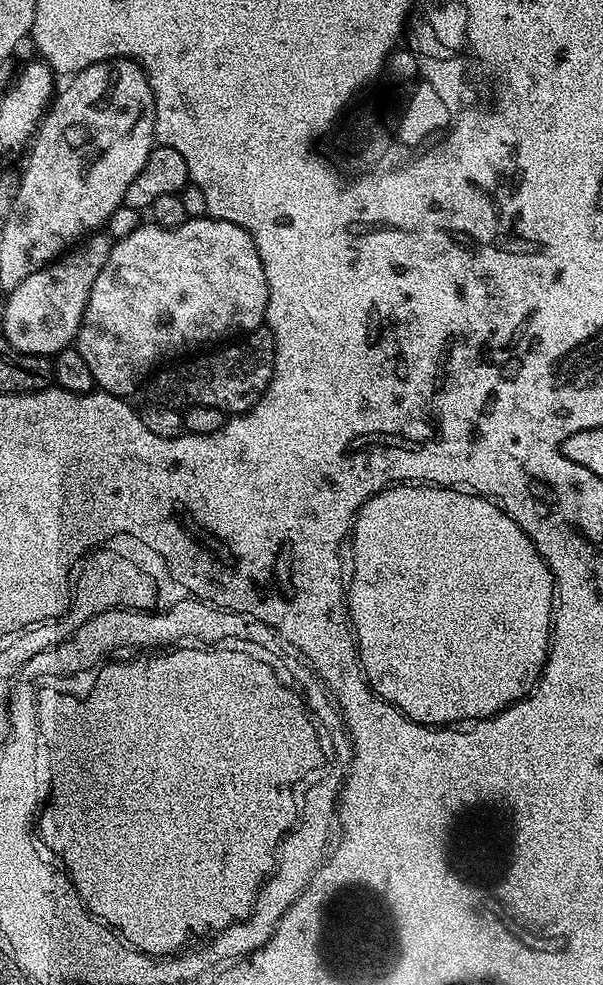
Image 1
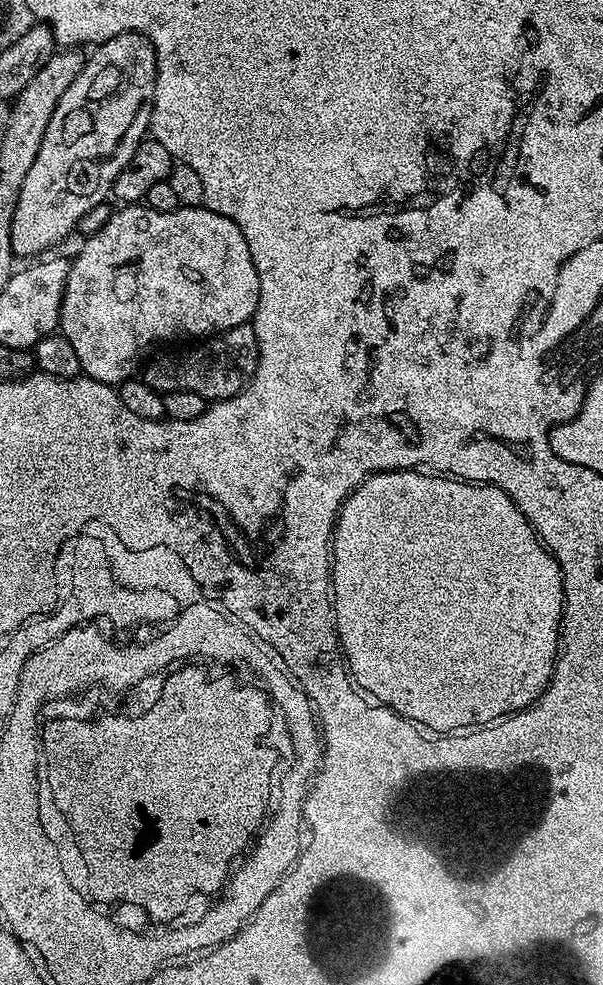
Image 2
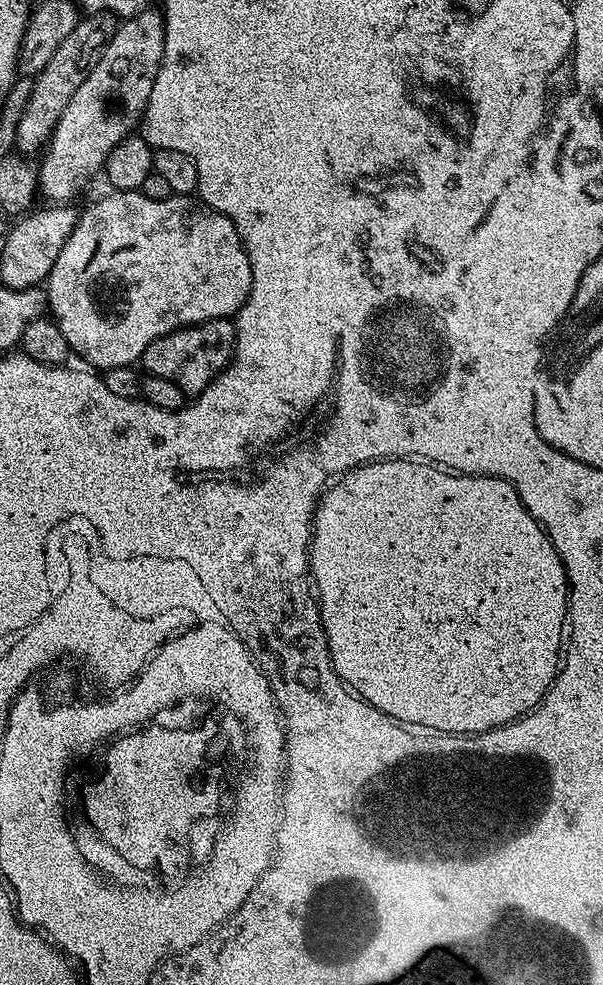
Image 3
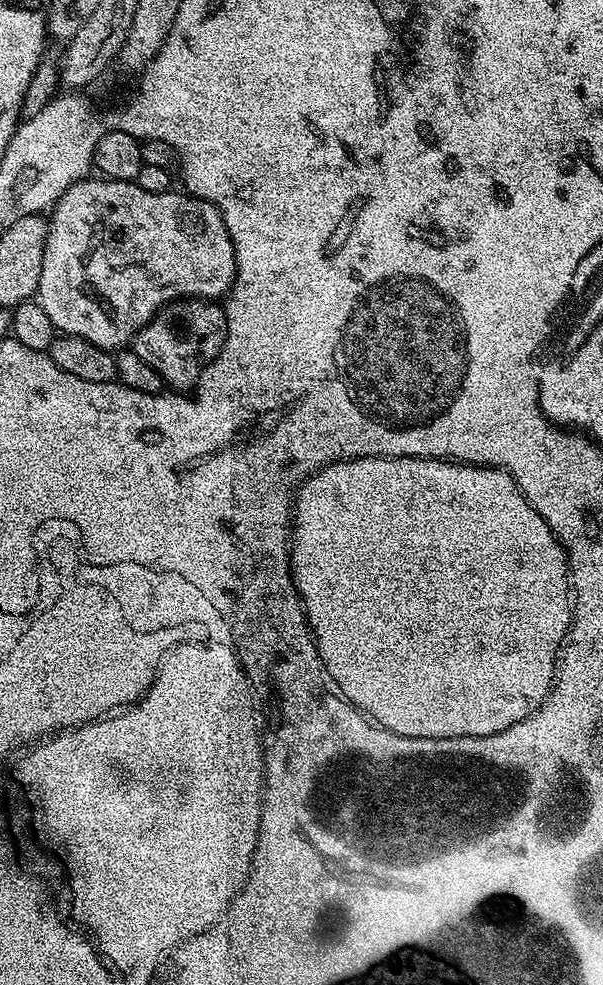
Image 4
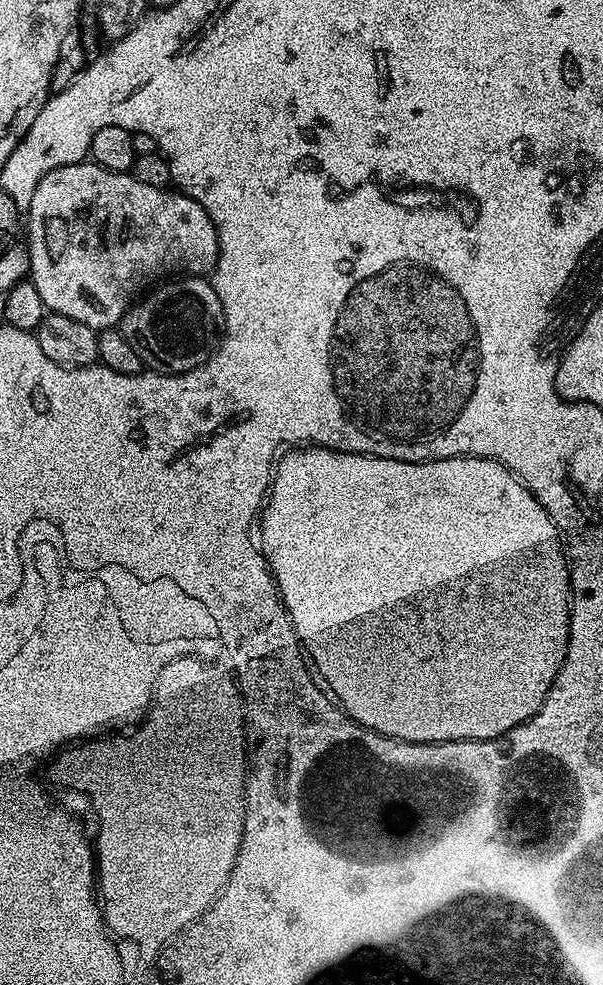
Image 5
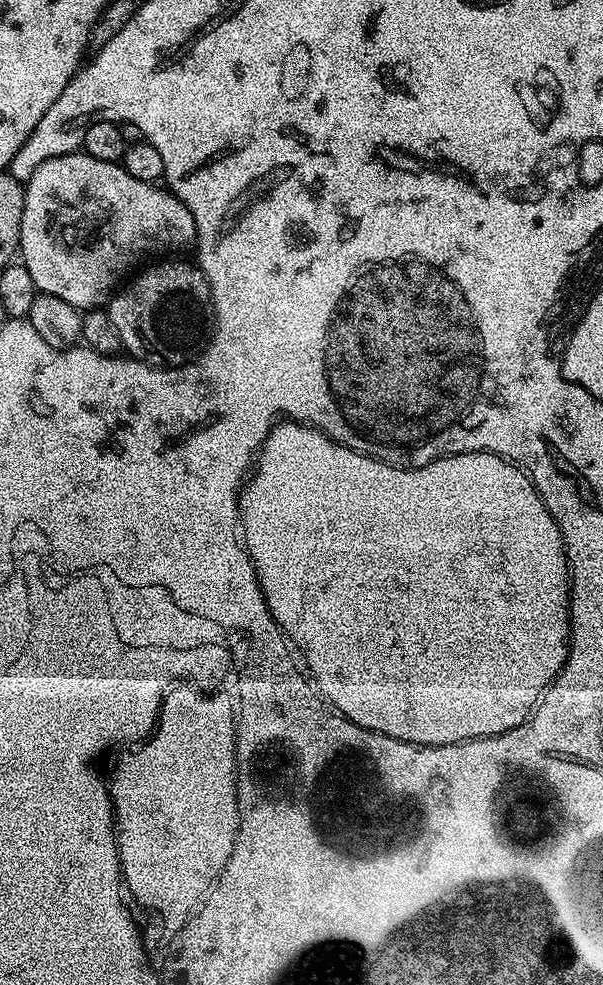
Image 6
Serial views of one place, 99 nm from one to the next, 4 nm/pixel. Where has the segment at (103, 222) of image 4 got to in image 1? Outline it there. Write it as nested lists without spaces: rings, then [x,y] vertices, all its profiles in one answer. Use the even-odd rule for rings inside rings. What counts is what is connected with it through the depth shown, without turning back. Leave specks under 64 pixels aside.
[[[209,215],[190,218],[185,224],[177,228],[163,228],[151,222],[144,222],[132,233],[113,243],[102,270],[94,278],[94,286],[90,290],[90,298],[86,302],[84,323],[80,325],[74,346],[78,350],[78,354],[82,354],[82,359],[86,361],[90,374],[94,374],[94,382],[99,391],[109,392],[111,396],[128,398],[131,397],[131,392],[147,378],[148,371],[150,371],[150,376],[153,370],[159,369],[165,362],[175,361],[185,354],[192,354],[203,349],[205,346],[212,346],[217,342],[224,342],[229,338],[236,338],[241,334],[257,331],[265,323],[264,315],[267,305],[266,270],[262,270],[262,258],[258,258],[258,246],[254,246],[254,238],[250,238],[250,234],[246,234],[246,230],[242,230],[242,226],[225,220],[214,220]]]

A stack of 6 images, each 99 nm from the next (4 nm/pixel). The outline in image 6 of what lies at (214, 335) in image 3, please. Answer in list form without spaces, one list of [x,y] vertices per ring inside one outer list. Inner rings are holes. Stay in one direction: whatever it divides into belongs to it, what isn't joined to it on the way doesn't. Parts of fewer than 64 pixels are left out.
[[[180,258],[165,259],[168,260],[165,264],[149,263],[145,272],[137,271],[106,304],[107,314],[110,322],[114,322],[114,330],[118,330],[123,351],[131,359],[140,360],[152,368],[181,368],[188,361],[196,359],[204,351],[206,342],[214,336],[216,305],[208,279],[195,263],[187,264],[184,260],[176,259]]]

